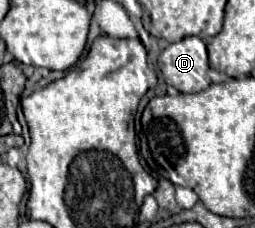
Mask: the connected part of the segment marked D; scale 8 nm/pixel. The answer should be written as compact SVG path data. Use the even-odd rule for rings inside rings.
M188 36L170 44L158 58L158 68L166 84L178 92L200 92L210 86L208 80L208 53L206 44L198 36Z

